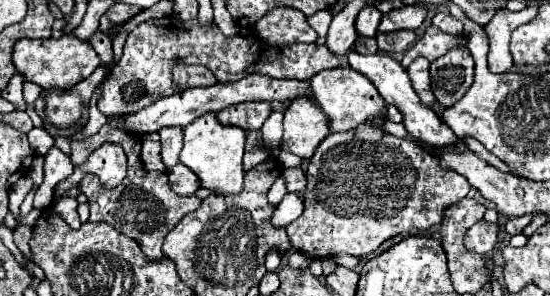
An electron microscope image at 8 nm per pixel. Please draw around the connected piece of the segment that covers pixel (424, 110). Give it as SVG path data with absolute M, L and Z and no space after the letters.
M351 51L349 53L349 65L355 71L363 73L367 79L371 79L371 83L377 87L379 95L385 99L387 105L395 105L401 111L403 125L407 127L411 139L415 139L417 143L425 143L427 147L433 147L433 149L451 149L451 147L455 147L455 145L461 143L461 139L449 129L449 125L445 125L441 121L441 117L431 107L421 105L417 93L411 87L411 81L409 81L407 71L393 57L381 55L381 53L375 53L375 55L359 55L357 51Z

